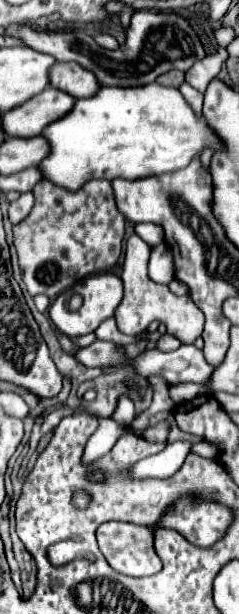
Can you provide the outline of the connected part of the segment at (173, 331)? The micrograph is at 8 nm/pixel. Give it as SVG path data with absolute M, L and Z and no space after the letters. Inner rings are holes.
M132 235L126 241L126 253L124 253L124 265L122 265L122 269L124 269L122 271L124 299L114 313L118 329L126 335L138 335L152 321L160 321L166 325L166 329L172 337L180 339L182 343L194 343L196 337L200 337L200 333L202 333L204 313L200 313L200 309L196 307L196 303L188 295L176 297L170 293L170 289L166 285L154 283L146 271L148 257L150 257L150 245L146 241L142 241L138 235Z

